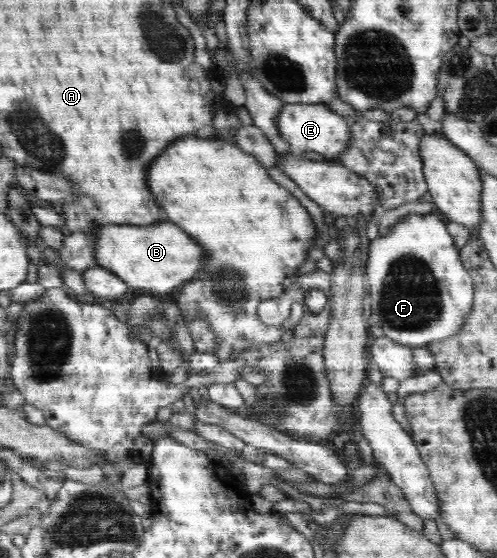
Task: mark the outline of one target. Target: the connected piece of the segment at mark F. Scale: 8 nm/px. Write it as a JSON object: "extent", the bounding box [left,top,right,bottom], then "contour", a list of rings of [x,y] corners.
{"extent":[364,212,474,347],"contour":[[[438,212],[423,216],[409,214],[393,225],[387,234],[370,241],[364,274],[371,297],[368,322],[377,333],[408,347],[421,347],[459,332],[473,306],[474,284],[446,224],[447,221]]]}

